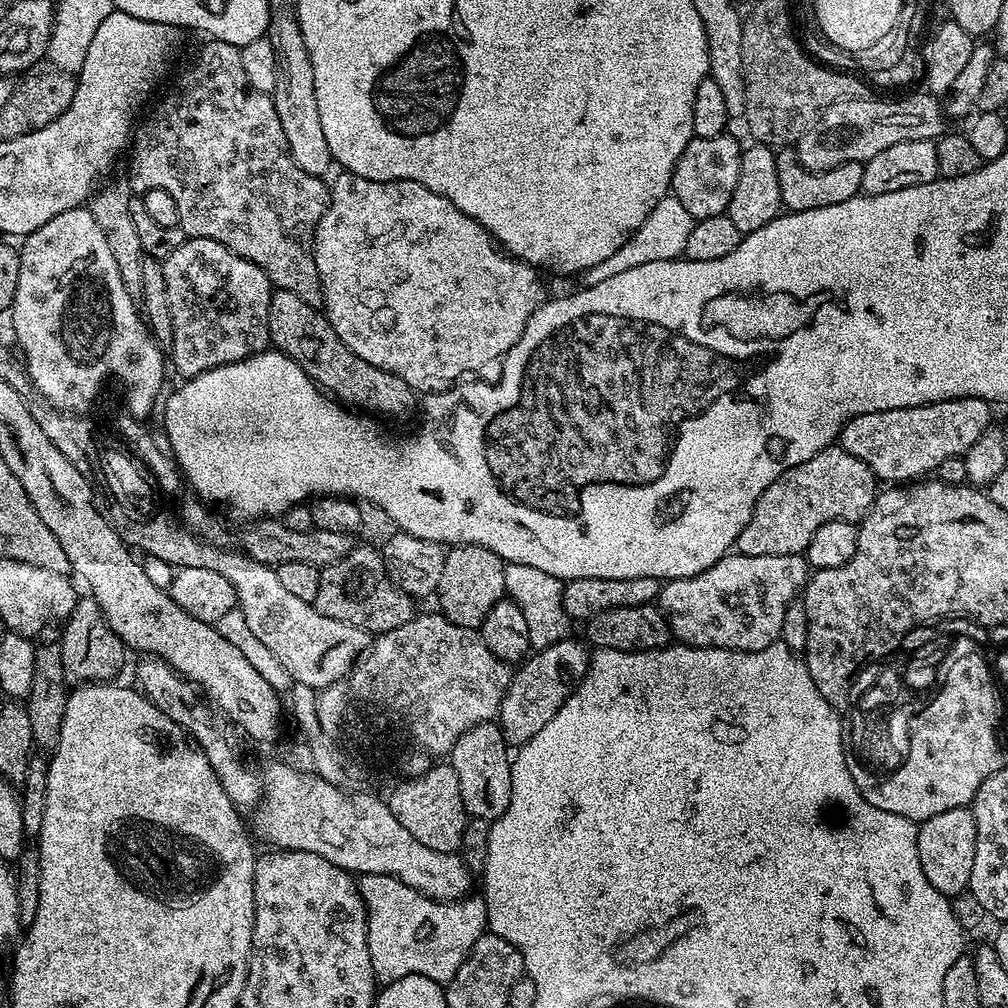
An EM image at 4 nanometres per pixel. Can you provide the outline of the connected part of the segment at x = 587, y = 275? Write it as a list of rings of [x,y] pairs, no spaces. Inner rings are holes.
[[[666,195],[659,200],[654,210],[647,216],[645,222],[638,230],[603,262],[598,262],[582,274],[582,282],[585,287],[597,285],[616,274],[622,274],[631,267],[642,266],[645,262],[679,259],[685,250],[686,241],[690,238],[695,220],[682,202],[674,195]]]

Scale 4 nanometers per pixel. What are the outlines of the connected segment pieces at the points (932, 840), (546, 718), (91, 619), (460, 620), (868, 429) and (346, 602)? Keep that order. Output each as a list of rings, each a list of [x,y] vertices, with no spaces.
[[[971,807],[942,810],[942,814],[934,814],[934,818],[919,821],[916,837],[918,858],[926,878],[930,878],[930,886],[949,898],[967,892],[970,870],[974,870],[974,842],[978,838],[978,826]]]
[[[575,638],[554,642],[550,646],[533,651],[511,673],[498,713],[498,723],[504,741],[509,746],[519,746],[534,738],[534,734],[538,734],[538,730],[542,730],[542,726],[546,726],[546,722],[550,722],[550,718],[558,714],[566,698],[570,698],[576,687],[583,682],[584,675],[588,673],[590,652],[581,644]]]
[[[91,598],[77,599],[74,610],[62,625],[64,633],[58,637],[60,653],[62,654],[62,670],[65,681],[72,686],[80,686],[85,682],[112,682],[124,668],[124,655],[126,649],[110,630],[98,602]]]
[[[458,544],[444,553],[442,579],[438,582],[434,596],[440,599],[439,611],[450,622],[458,626],[479,629],[480,623],[494,610],[499,600],[505,599],[504,559],[494,550],[486,550],[481,544]]]
[[[943,400],[913,408],[882,410],[850,418],[838,437],[839,447],[862,458],[880,482],[912,482],[935,473],[946,458],[963,456],[993,423],[989,401]]]
[[[353,547],[351,554],[342,562],[334,562],[320,569],[320,585],[316,609],[326,618],[338,618],[350,622],[369,634],[398,630],[417,615],[413,597],[408,596],[388,577],[384,557],[372,548]]]

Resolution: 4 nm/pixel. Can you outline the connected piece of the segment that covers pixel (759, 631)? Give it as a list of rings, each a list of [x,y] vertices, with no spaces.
[[[729,554],[702,570],[702,574],[667,581],[662,588],[662,611],[673,637],[689,648],[757,652],[780,640],[786,606],[801,595],[809,575],[803,555]]]

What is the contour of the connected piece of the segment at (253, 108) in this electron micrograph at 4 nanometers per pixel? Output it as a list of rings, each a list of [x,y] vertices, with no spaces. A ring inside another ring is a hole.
[[[209,39],[208,44],[200,48],[200,57],[196,60],[193,68],[188,68],[176,80],[176,85],[164,96],[164,101],[145,118],[144,121],[135,125],[130,141],[130,153],[132,157],[128,160],[128,184],[127,187],[133,193],[142,194],[146,190],[166,190],[166,194],[174,197],[178,202],[179,227],[183,230],[185,237],[206,238],[226,246],[234,254],[246,258],[267,274],[276,288],[290,290],[290,294],[298,294],[310,306],[323,309],[324,295],[322,294],[322,282],[316,265],[316,231],[322,214],[328,209],[328,198],[330,188],[321,177],[314,174],[306,174],[294,162],[294,158],[288,152],[286,134],[282,130],[282,121],[278,118],[278,110],[274,106],[271,95],[259,92],[248,85],[246,70],[242,70],[242,54],[235,43],[222,42],[221,40]]]

